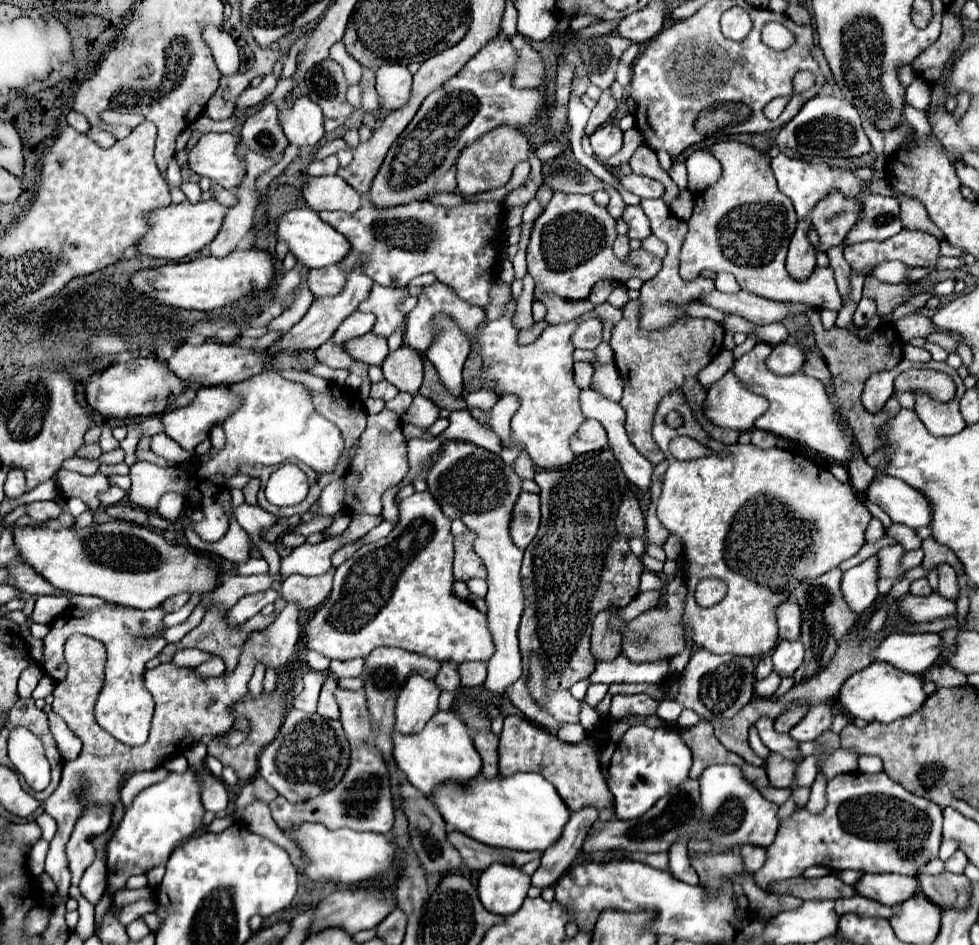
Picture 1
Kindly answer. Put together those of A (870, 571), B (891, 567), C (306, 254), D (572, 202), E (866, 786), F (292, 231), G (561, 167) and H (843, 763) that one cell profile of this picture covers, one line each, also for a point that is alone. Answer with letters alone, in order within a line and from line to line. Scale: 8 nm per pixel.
A
B
C F
D
E
G
H

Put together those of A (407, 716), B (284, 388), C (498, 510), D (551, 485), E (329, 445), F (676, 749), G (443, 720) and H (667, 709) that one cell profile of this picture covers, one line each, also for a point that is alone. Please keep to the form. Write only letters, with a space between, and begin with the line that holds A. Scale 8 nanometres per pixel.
A
B E
C
D
F
G
H

